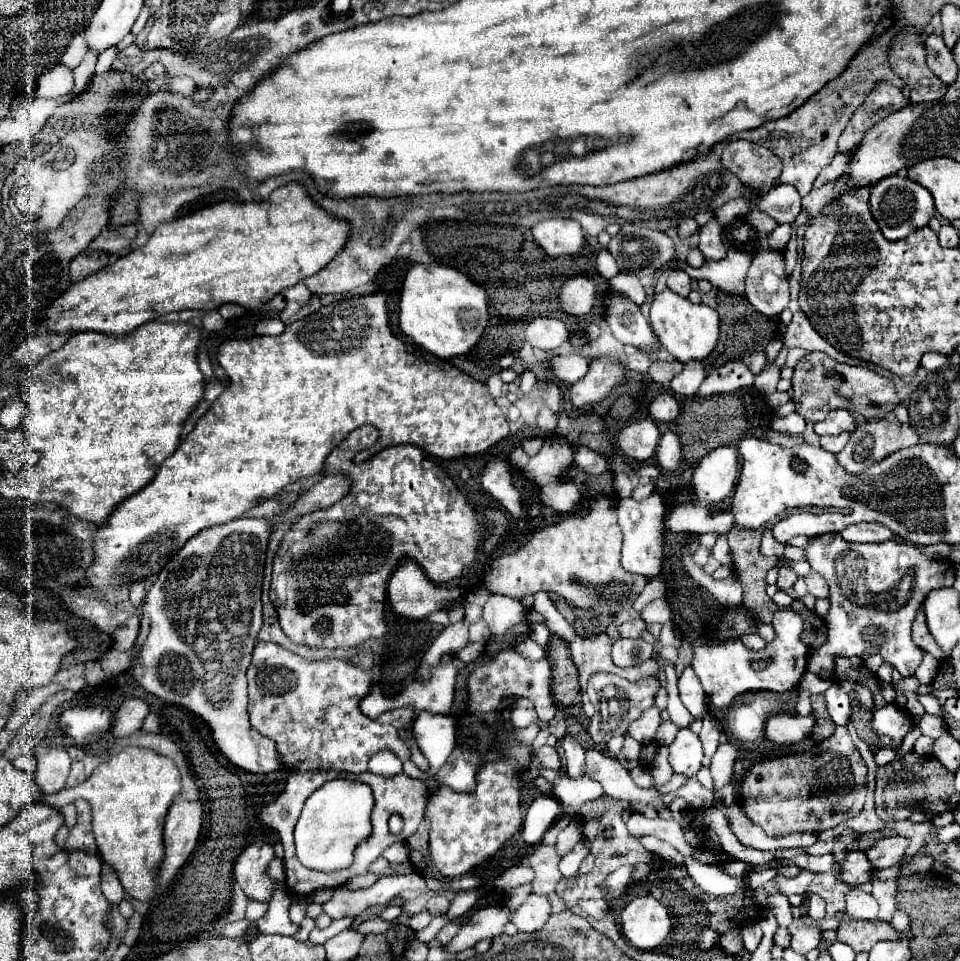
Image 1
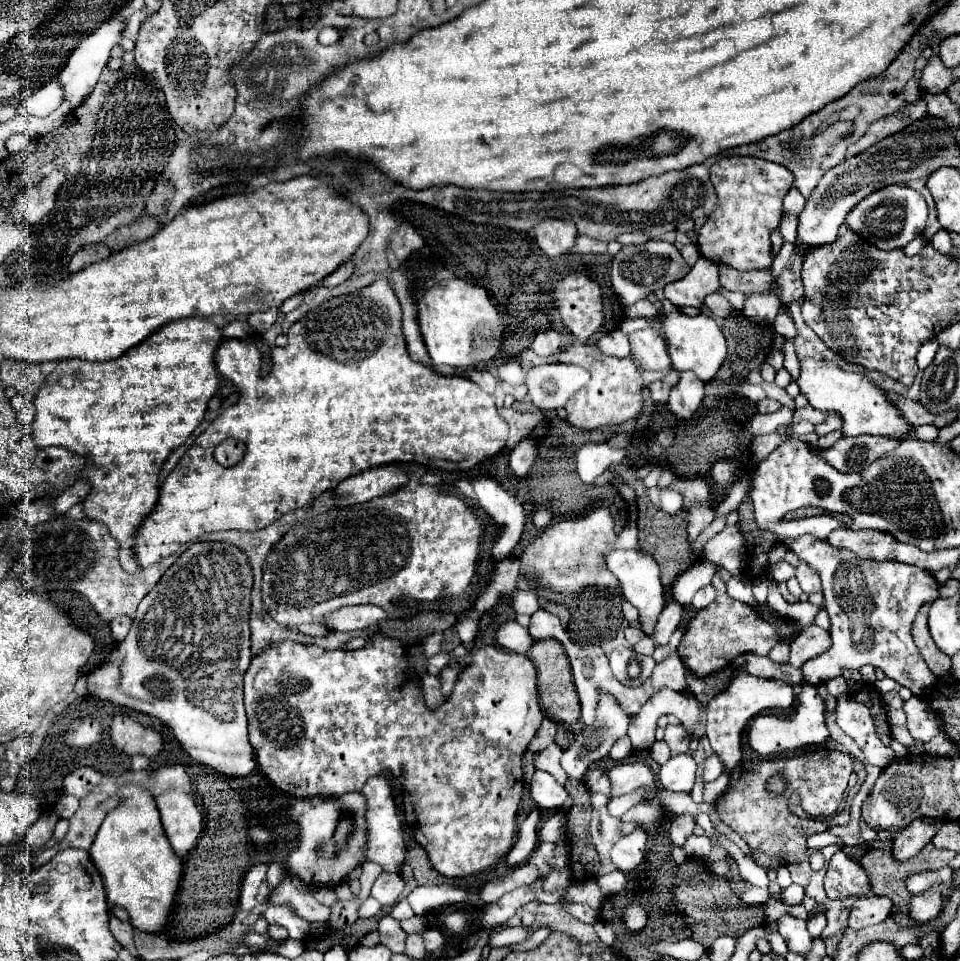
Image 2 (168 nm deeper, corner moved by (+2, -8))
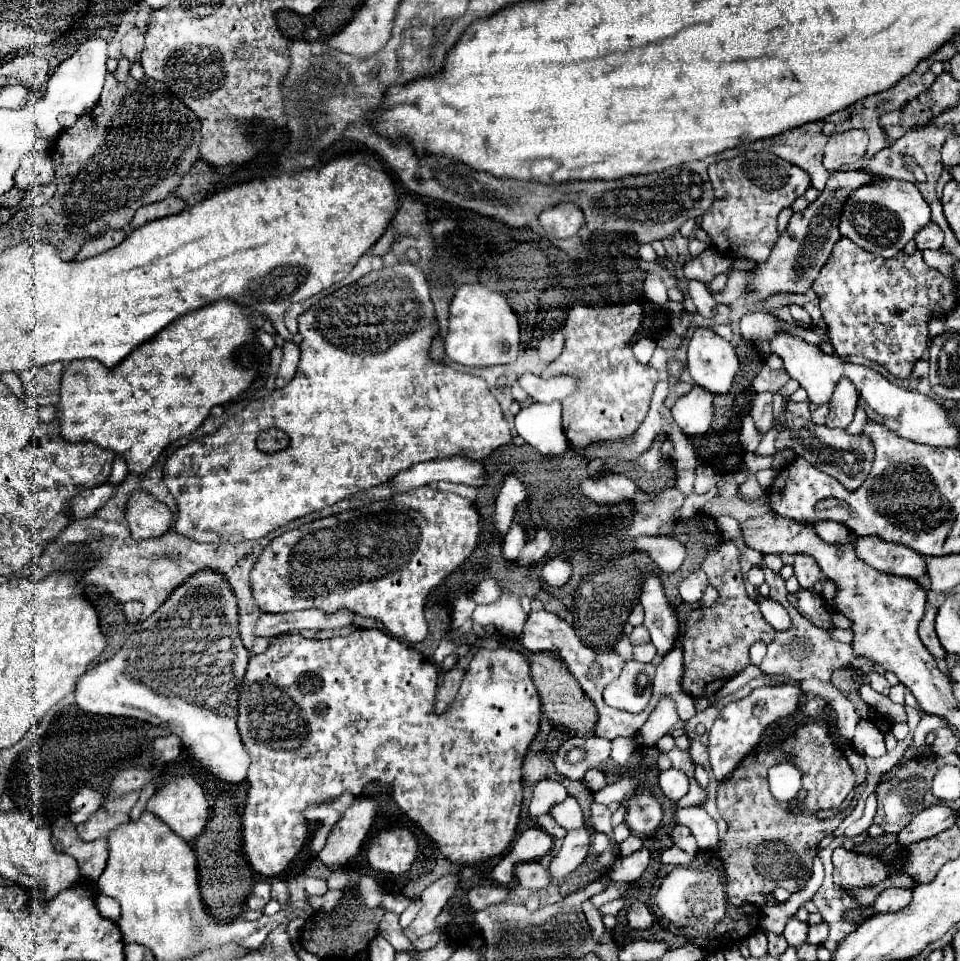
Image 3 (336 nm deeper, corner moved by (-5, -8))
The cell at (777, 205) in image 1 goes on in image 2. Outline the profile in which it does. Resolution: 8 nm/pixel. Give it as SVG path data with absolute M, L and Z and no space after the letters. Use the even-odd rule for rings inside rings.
M793 186L793 188L787 192L787 196L783 198L783 210L785 210L785 212L799 214L799 212L803 210L803 206L805 206L805 198L803 198L803 194L799 194L797 188Z

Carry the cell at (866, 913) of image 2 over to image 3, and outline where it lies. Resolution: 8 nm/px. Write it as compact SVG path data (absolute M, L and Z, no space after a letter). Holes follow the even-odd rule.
M886 888L872 904L876 914L888 914L898 912L912 900L912 890L908 888Z

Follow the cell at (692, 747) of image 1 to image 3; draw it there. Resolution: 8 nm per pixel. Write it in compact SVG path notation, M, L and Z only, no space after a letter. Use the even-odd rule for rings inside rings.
M670 768L660 774L660 788L670 800L680 800L688 792L688 784L690 784L690 778L682 770Z

